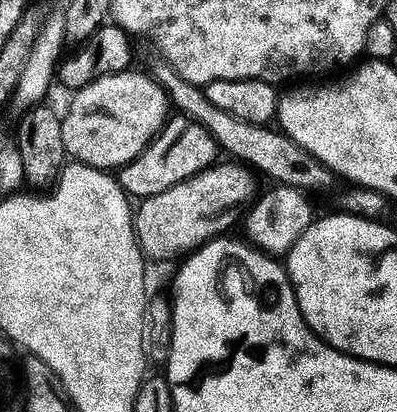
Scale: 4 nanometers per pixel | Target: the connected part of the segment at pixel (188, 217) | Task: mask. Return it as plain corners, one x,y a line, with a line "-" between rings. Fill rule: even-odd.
216,164
210,170
202,170
197,176
169,188
169,192
161,192
161,196
145,198
138,203
135,234
139,238
139,247
152,263
190,256
206,242
234,231
231,229
238,222
240,225
238,210
246,211
257,198
256,175
246,165
231,165
235,166

